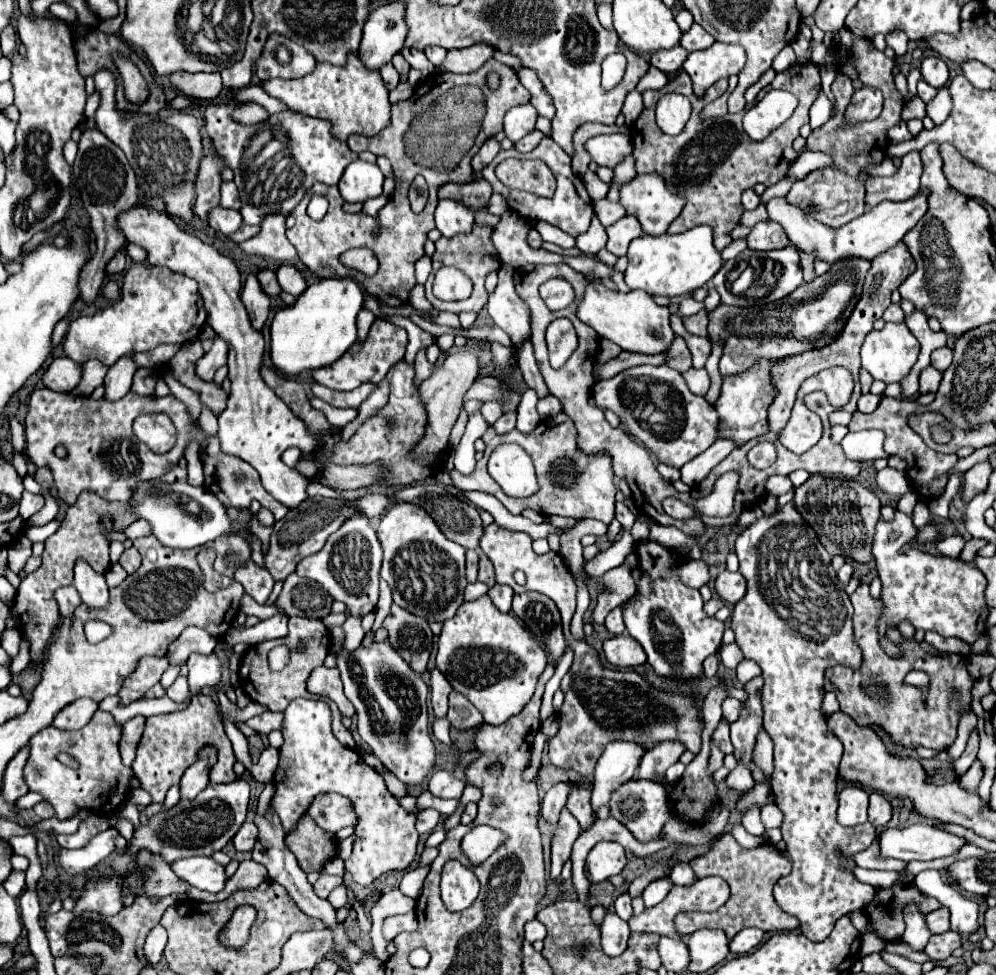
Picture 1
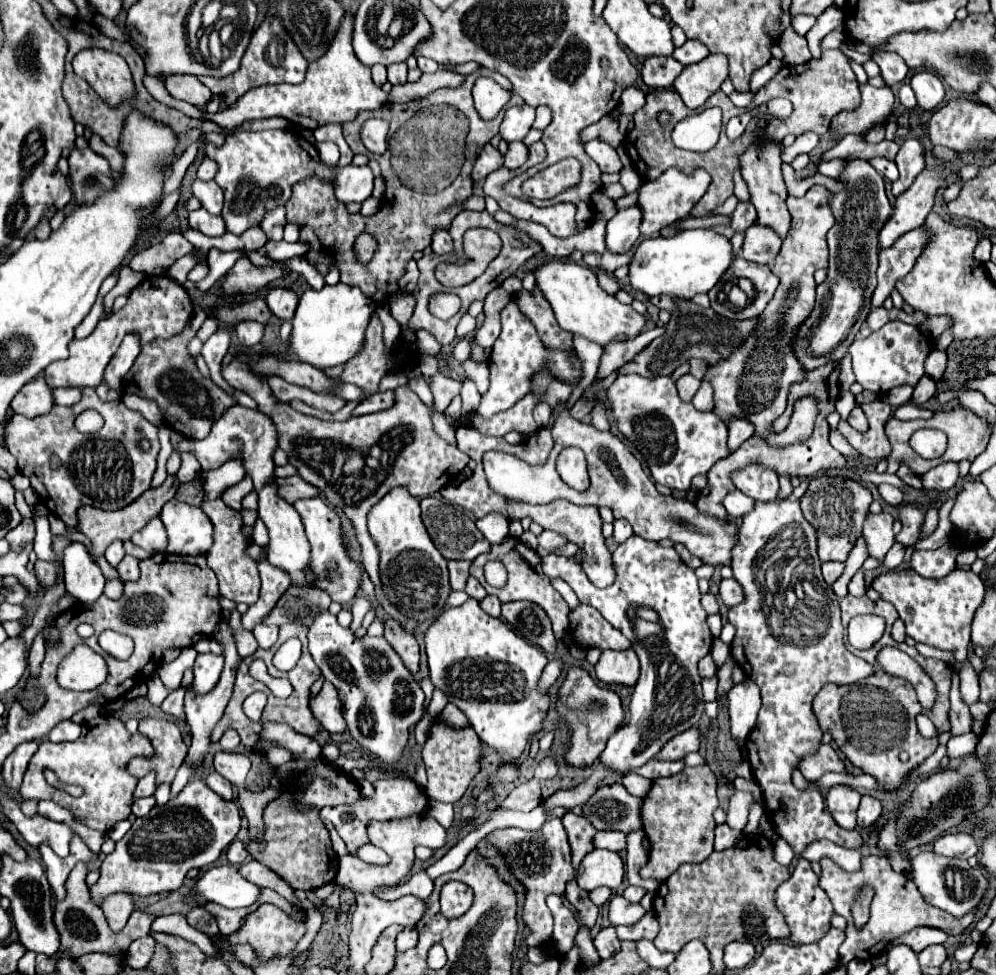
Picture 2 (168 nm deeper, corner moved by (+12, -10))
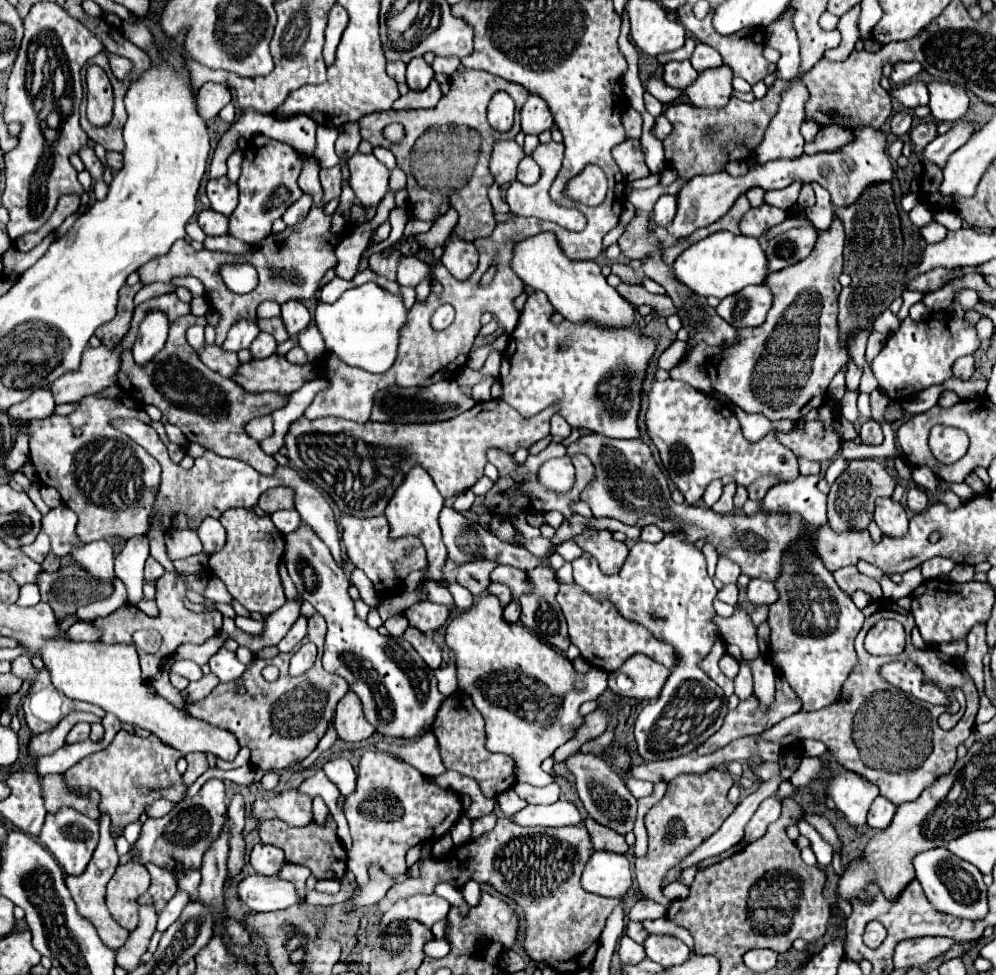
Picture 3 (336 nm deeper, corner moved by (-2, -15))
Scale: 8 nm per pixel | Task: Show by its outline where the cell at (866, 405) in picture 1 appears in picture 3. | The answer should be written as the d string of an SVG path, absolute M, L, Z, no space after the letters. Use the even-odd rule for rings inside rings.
M866 421L860 429L860 439L862 443L866 445L880 445L884 441L884 435L882 435L882 427L876 423L876 421Z

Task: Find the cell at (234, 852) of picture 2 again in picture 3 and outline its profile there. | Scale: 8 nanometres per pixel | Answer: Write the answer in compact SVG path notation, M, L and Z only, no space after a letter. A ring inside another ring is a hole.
M258 843L258 845L252 849L250 863L252 863L252 867L254 867L260 875L278 875L280 869L284 867L286 859L284 859L280 847Z

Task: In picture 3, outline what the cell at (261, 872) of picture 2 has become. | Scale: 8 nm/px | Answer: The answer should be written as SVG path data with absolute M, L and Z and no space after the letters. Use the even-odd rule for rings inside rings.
M286 863L284 869L280 871L280 877L282 879L288 879L296 885L296 889L300 891L300 895L306 893L306 879L310 877L310 869L306 867L300 867L300 865L292 865L292 863Z

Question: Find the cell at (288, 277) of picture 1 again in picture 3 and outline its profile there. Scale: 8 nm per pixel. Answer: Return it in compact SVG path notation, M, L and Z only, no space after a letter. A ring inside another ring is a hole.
M288 301L282 305L282 321L290 335L298 335L310 325L310 313L300 301Z

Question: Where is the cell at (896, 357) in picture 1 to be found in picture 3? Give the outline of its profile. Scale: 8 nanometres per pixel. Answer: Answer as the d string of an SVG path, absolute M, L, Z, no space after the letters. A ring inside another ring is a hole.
M946 311L932 313L930 317L926 317L926 319L918 321L918 323L912 321L910 317L906 317L900 323L900 329L886 339L882 351L872 361L872 371L874 371L874 375L876 375L878 383L880 383L880 389L892 401L902 401L902 399L906 399L912 393L918 393L918 391L922 391L926 387L932 387L932 385L940 385L946 379L950 379L952 377L952 365L954 365L954 361L960 359L960 357L964 357L964 355L972 355L978 347L980 347L980 339L978 339L976 327L970 325L964 317L956 317L954 313L946 313Z

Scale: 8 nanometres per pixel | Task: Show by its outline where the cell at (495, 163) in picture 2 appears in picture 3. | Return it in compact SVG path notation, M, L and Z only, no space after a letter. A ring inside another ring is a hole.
M498 141L494 145L492 159L490 159L490 171L500 187L516 179L516 169L522 157L524 157L524 149L516 141Z

